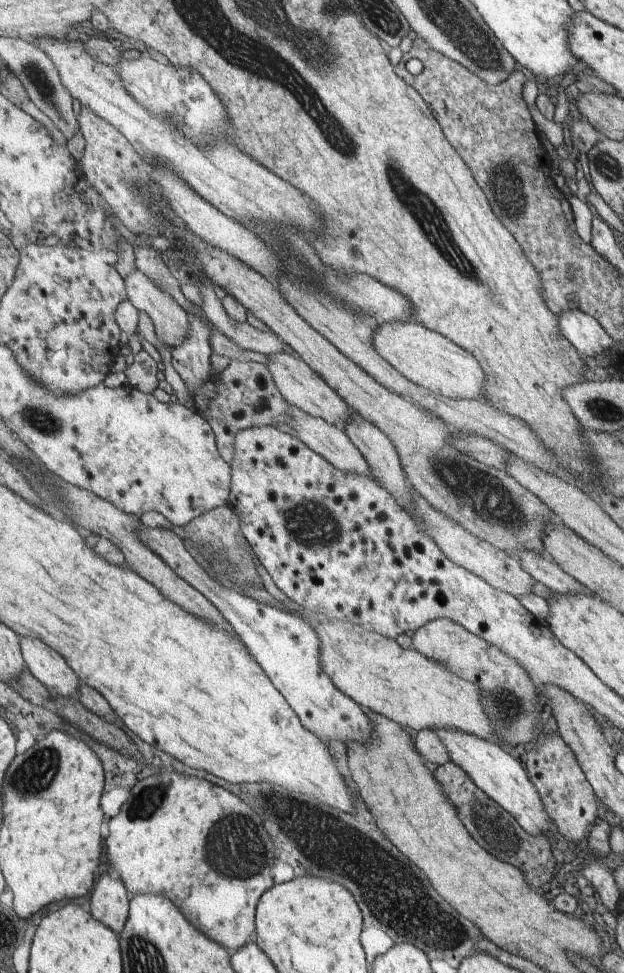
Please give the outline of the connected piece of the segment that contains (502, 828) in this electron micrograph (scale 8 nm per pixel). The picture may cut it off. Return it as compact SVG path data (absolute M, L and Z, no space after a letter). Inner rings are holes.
M452 761L440 765L434 772L434 778L442 786L446 798L458 810L463 825L469 830L474 840L493 857L520 869L532 890L541 890L546 882L552 880L554 872L556 872L556 862L552 856L552 846L544 835L532 836L531 833L526 832L507 809L489 797L471 777Z

